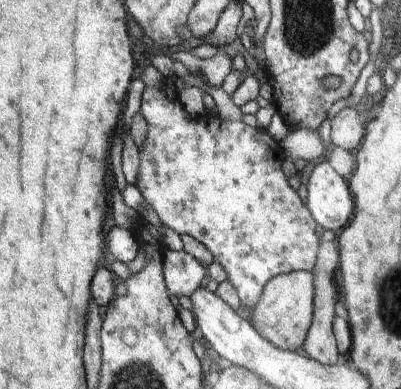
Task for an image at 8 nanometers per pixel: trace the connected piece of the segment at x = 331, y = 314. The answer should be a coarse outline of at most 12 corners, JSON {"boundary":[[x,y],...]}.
{"boundary":[[315,277],[314,319],[306,355],[322,365],[342,361],[333,321],[338,313],[334,281]]}

